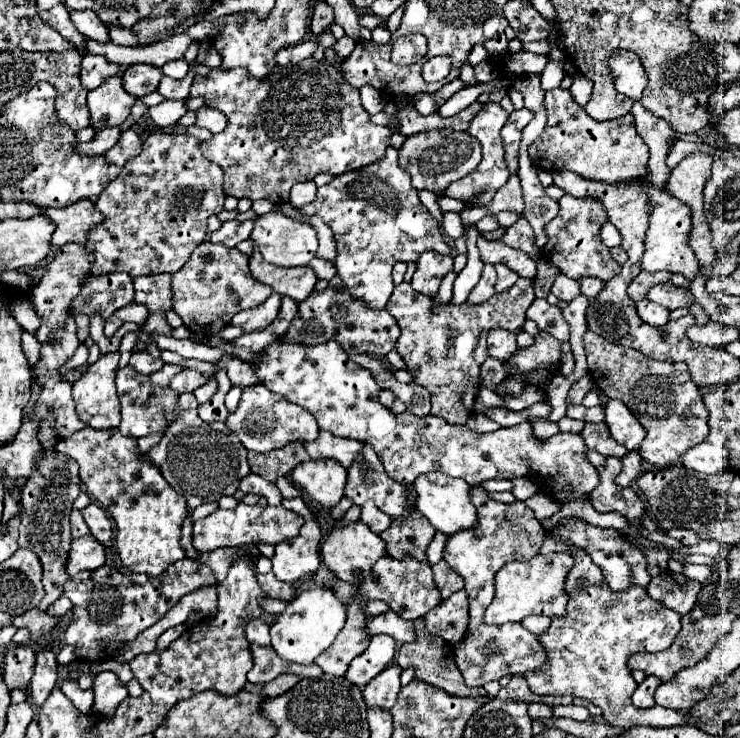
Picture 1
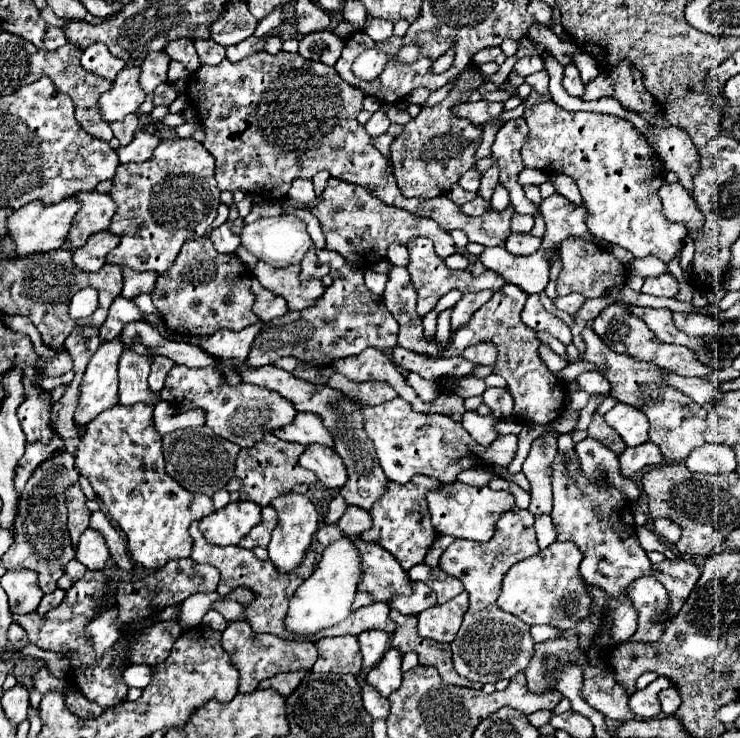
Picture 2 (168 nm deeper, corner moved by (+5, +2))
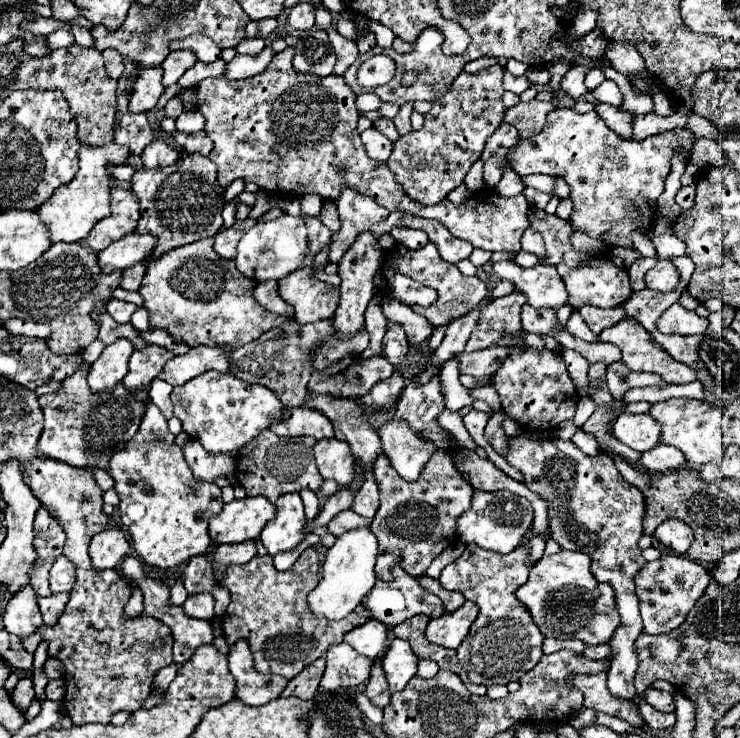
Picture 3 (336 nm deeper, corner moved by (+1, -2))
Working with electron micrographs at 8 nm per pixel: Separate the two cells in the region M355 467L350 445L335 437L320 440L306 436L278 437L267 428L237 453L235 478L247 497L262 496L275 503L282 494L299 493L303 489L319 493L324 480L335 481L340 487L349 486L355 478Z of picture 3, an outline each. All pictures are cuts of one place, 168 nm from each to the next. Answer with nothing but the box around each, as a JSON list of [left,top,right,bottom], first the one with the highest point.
[[235,428,324,503],[313,438,355,487]]

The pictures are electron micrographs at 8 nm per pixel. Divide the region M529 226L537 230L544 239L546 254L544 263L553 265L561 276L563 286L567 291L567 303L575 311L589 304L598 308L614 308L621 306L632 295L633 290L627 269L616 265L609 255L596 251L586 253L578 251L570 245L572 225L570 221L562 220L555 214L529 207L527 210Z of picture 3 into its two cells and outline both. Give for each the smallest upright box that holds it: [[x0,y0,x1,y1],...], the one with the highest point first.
[[527,207,606,267],[555,255,633,311]]

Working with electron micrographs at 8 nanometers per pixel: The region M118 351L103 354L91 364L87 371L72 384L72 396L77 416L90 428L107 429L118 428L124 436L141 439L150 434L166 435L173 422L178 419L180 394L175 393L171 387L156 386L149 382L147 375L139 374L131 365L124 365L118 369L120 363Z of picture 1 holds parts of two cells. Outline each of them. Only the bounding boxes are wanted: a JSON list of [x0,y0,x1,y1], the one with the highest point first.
[[72,351,122,429],[116,364,180,439]]

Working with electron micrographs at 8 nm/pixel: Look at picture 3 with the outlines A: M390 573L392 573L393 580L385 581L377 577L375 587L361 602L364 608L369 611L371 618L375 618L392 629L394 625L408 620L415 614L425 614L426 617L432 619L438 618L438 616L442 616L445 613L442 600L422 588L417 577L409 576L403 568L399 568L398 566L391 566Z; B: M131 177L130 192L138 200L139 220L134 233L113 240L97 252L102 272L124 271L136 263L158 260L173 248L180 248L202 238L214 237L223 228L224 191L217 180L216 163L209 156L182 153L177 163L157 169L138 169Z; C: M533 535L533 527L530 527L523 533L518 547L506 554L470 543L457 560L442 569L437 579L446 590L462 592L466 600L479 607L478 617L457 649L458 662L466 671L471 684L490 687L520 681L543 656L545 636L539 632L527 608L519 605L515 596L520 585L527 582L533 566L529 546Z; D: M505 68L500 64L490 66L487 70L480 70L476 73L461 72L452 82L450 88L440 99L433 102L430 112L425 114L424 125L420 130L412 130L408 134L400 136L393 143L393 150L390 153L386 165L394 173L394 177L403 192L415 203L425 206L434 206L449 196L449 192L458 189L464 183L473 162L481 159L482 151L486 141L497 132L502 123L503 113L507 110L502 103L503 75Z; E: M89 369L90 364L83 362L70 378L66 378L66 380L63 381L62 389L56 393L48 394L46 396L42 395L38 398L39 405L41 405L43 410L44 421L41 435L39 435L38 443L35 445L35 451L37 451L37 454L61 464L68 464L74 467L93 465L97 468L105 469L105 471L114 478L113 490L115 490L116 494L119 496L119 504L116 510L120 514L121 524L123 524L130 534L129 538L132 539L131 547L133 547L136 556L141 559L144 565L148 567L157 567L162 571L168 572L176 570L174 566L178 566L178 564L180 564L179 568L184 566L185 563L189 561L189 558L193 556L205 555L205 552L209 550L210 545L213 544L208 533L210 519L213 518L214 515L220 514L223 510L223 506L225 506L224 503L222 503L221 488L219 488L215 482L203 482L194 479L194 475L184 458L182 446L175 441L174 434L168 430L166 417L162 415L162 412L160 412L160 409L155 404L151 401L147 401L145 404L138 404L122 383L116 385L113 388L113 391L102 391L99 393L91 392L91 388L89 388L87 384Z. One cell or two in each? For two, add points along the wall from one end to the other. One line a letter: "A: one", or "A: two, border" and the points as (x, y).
A: one
B: two, border (134, 233), (149, 233), (153, 237), (154, 244), (148, 256), (149, 258)
C: one
D: one
E: two, border (144, 404), (137, 430), (121, 448), (118, 448), (108, 458), (105, 469)

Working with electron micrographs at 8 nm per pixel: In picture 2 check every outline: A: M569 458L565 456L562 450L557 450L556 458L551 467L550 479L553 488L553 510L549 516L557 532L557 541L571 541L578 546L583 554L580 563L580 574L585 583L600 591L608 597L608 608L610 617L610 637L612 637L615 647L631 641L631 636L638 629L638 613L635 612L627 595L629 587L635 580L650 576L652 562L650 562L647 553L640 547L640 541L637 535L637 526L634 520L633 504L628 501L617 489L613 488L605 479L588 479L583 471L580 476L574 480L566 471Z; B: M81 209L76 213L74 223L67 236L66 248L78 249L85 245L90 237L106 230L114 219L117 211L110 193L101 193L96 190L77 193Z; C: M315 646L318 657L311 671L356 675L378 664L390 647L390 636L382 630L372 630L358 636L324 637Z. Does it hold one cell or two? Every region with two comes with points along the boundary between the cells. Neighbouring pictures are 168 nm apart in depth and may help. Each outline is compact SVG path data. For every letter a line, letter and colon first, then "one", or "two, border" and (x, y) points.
A: one
B: one
C: two, border (357, 636), (360, 652), (363, 668)

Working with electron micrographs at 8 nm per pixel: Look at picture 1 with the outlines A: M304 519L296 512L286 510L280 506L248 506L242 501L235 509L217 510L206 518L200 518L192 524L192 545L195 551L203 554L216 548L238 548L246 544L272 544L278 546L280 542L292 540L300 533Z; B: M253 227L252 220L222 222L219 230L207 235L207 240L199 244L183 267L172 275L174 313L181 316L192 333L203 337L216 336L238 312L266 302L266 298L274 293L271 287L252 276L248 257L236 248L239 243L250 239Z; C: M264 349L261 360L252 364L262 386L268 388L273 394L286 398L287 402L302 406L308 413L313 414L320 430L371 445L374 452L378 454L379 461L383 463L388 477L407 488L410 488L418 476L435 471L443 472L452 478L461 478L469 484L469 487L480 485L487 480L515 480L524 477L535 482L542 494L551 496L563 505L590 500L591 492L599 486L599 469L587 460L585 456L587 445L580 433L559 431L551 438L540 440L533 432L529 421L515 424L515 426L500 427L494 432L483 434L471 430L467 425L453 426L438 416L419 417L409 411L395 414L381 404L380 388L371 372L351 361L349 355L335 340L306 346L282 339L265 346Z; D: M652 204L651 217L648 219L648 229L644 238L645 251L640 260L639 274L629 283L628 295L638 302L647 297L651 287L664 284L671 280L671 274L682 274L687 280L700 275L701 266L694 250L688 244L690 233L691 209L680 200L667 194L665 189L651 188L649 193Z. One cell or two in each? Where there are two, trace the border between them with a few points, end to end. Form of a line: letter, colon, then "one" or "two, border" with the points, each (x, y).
A: one
B: two, border (207, 240), (214, 244), (235, 247)
C: one
D: two, border (641, 269), (649, 271), (663, 269), (671, 273)

